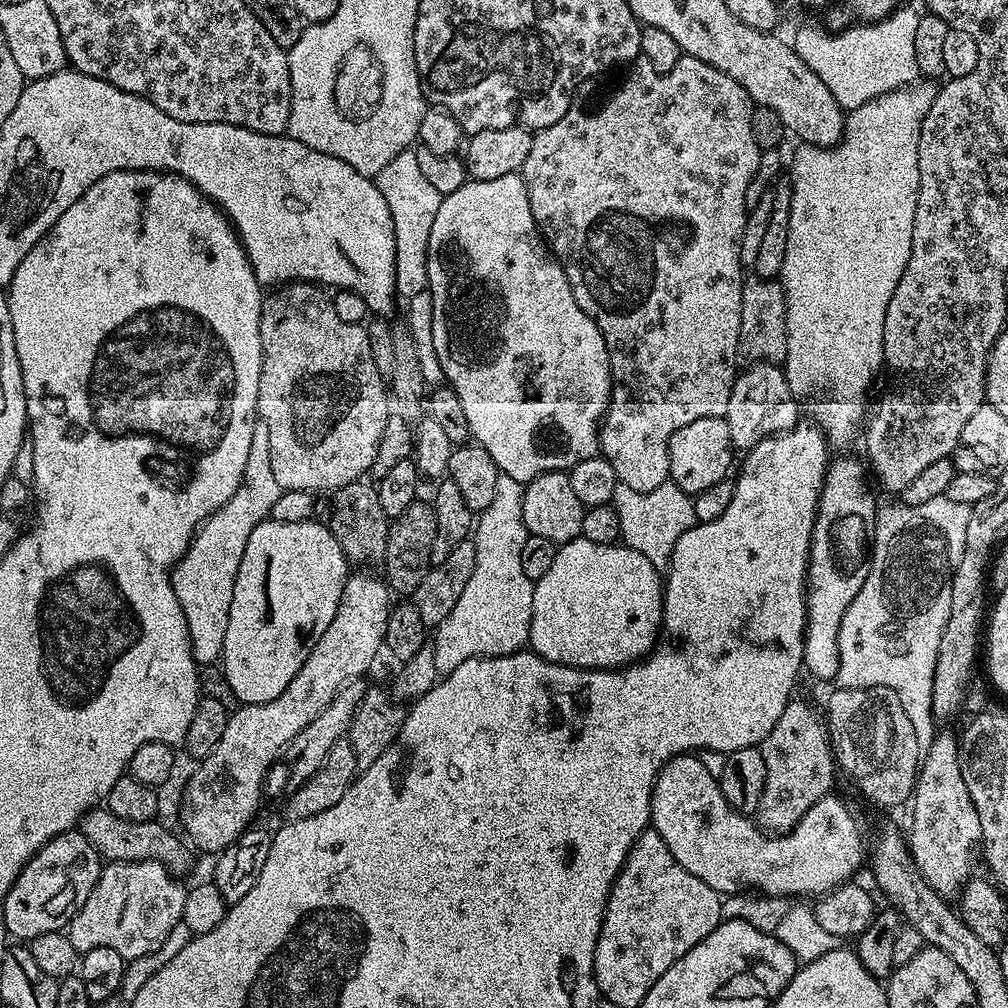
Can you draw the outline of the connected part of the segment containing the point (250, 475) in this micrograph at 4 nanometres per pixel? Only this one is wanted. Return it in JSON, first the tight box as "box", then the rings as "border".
{"box":[172,426,282,666],"border":[[[258,426],[250,442],[250,454],[246,454],[246,470],[238,490],[230,498],[230,502],[222,505],[218,511],[209,516],[196,530],[184,557],[172,569],[172,589],[182,606],[182,614],[186,614],[186,626],[192,643],[192,656],[197,665],[212,666],[224,655],[226,642],[226,622],[230,622],[230,602],[234,598],[234,578],[238,578],[238,566],[242,562],[242,554],[246,550],[246,542],[250,542],[250,534],[254,534],[254,526],[269,519],[272,507],[282,493],[278,482],[274,479],[274,469],[270,466],[270,438],[263,426]]]}

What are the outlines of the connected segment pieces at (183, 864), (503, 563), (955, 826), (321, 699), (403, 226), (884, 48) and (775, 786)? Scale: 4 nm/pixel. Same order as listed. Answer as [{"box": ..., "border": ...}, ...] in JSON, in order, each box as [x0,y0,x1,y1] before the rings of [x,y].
[{"box":[78,806,192,876],"border":[[[97,806],[84,813],[78,830],[105,861],[159,861],[173,875],[182,876],[192,862],[191,851],[186,844],[185,846],[182,844],[183,839],[178,834],[177,837],[160,823],[161,821],[158,820],[146,823],[126,822],[126,818],[118,818],[118,814],[114,814],[107,806]]]},{"box":[430,474,536,673],"border":[[[502,474],[495,484],[490,506],[475,521],[474,574],[470,574],[466,590],[462,590],[454,610],[450,610],[450,618],[434,629],[436,642],[430,647],[437,673],[458,670],[470,658],[509,656],[528,644],[536,585],[522,571],[522,546],[528,537],[522,522],[524,490],[525,485]]]},{"box":[906,731,981,898],"border":[[[941,731],[927,745],[922,756],[916,786],[910,797],[912,804],[912,833],[906,839],[912,849],[916,868],[926,882],[945,898],[959,897],[972,872],[972,851],[981,843],[978,810],[966,790],[966,778],[960,769],[960,742],[950,733]]]},{"box":[180,571,390,854],"border":[[[353,571],[348,580],[344,583],[342,598],[338,602],[338,610],[330,621],[330,626],[318,638],[318,642],[310,650],[302,670],[294,676],[290,686],[265,704],[245,704],[237,707],[231,713],[226,722],[226,731],[222,733],[222,742],[214,746],[210,755],[203,757],[200,764],[192,772],[188,785],[184,788],[184,805],[180,808],[180,820],[184,823],[183,835],[190,841],[193,849],[201,848],[204,852],[219,854],[233,844],[243,832],[248,831],[256,811],[260,808],[260,800],[264,796],[264,779],[268,777],[268,771],[272,769],[272,763],[280,758],[285,746],[292,741],[338,694],[338,690],[349,680],[363,677],[364,671],[376,660],[376,655],[384,648],[384,635],[386,634],[386,622],[390,611],[388,596],[390,589],[379,575],[371,576],[368,572]]]},{"box":[375,150,443,300],"border":[[[409,150],[391,159],[375,177],[376,184],[390,209],[394,224],[394,278],[396,295],[408,300],[424,296],[428,290],[428,248],[430,229],[443,196],[419,169],[415,151]]]},{"box":[791,6,921,110],"border":[[[901,6],[885,20],[873,20],[871,22],[853,23],[853,28],[844,28],[841,32],[823,32],[820,28],[800,28],[796,32],[796,40],[791,41],[792,49],[822,78],[826,90],[834,94],[841,108],[851,110],[878,98],[887,92],[893,92],[896,88],[906,88],[917,83],[920,71],[918,62],[914,62],[914,33],[918,31],[918,22],[921,13],[912,8]]]},{"box":[754,698,838,834],"border":[[[793,698],[788,701],[786,710],[782,710],[782,718],[774,722],[774,730],[766,734],[758,747],[766,762],[766,786],[754,819],[769,834],[790,832],[810,806],[833,791],[832,775],[838,768],[834,763],[829,726],[825,717],[821,713],[819,716],[806,701]]]}]

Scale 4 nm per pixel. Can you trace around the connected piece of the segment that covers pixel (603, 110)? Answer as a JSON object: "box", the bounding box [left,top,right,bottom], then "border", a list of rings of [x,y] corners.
{"box":[522,55,762,492],"border":[[[681,55],[674,70],[669,72],[656,72],[654,66],[643,59],[633,63],[628,70],[628,77],[597,112],[583,112],[579,106],[573,106],[562,114],[562,118],[558,118],[558,122],[554,122],[554,126],[539,129],[532,137],[530,155],[526,158],[522,175],[536,229],[562,266],[570,282],[570,290],[574,290],[574,302],[578,302],[578,306],[582,306],[584,313],[596,323],[598,330],[602,330],[602,338],[606,342],[612,367],[612,399],[600,425],[599,455],[614,466],[614,474],[623,487],[649,492],[668,480],[668,443],[672,435],[698,418],[724,417],[728,409],[738,375],[735,364],[738,361],[742,290],[746,279],[739,250],[749,212],[746,186],[750,186],[754,174],[760,169],[762,149],[758,142],[754,142],[752,99],[746,90],[742,90],[742,86],[738,86],[738,82],[734,82],[734,78],[726,78],[722,70],[714,70],[714,66],[706,66],[706,62],[698,62],[698,58],[685,55]]]}

